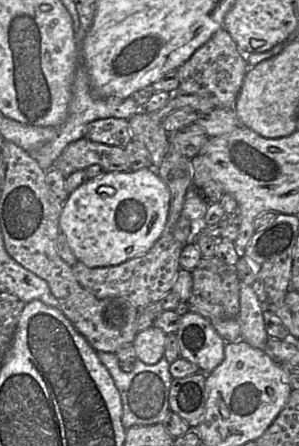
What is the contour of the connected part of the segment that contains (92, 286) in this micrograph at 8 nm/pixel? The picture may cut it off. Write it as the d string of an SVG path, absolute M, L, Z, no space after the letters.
M173 234L161 235L146 253L119 265L89 268L77 261L71 267L80 285L96 298L121 297L136 308L143 308L158 302L172 290L175 278L181 268L179 258L184 246L174 238Z

